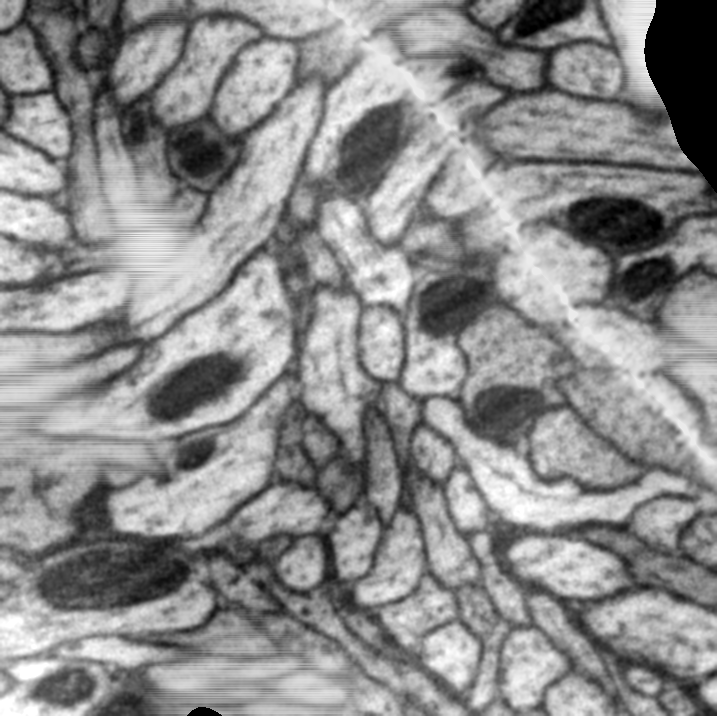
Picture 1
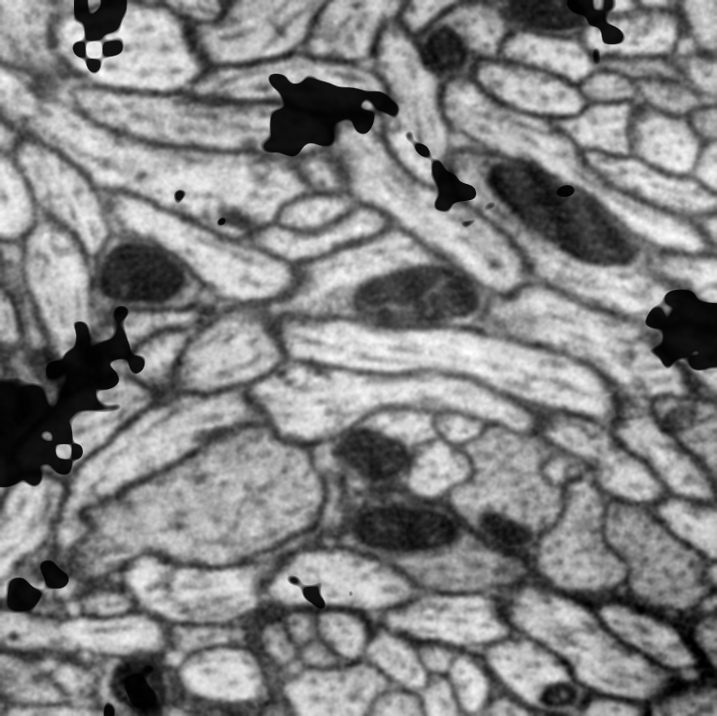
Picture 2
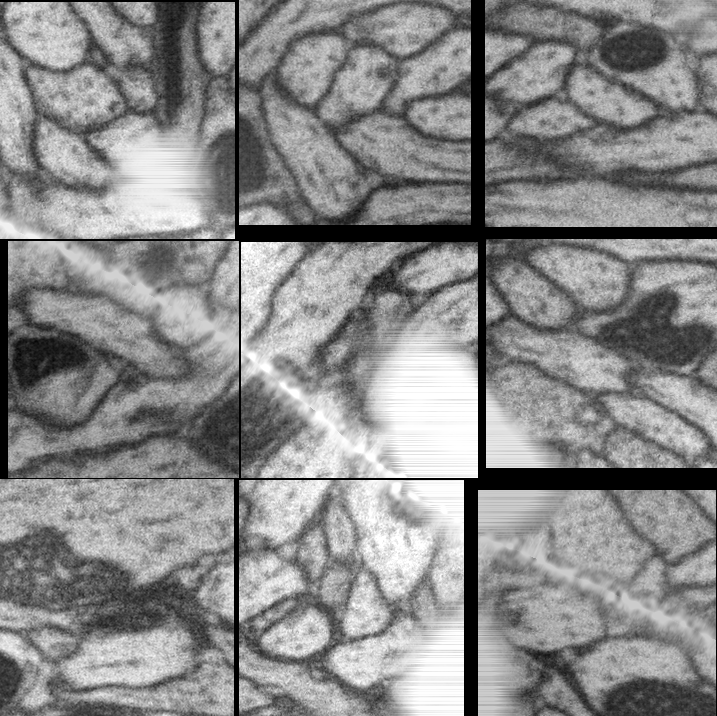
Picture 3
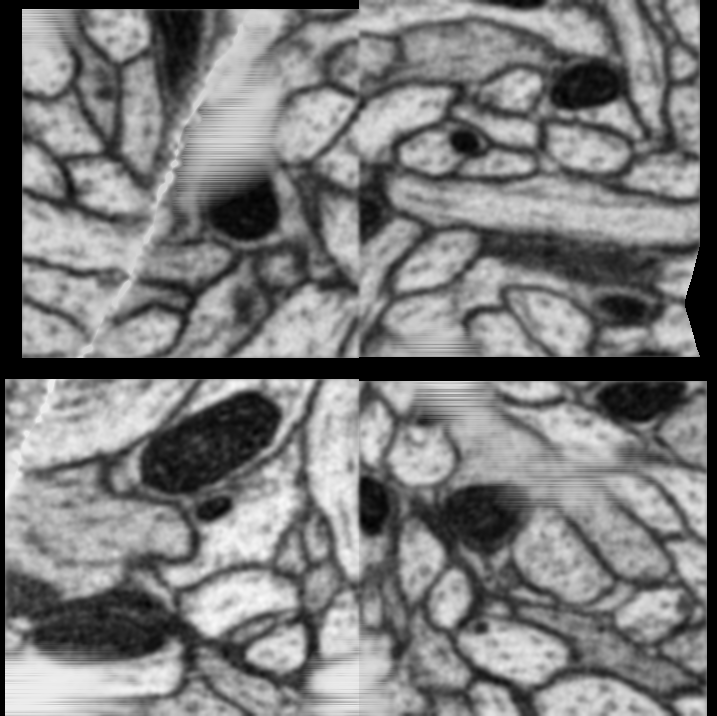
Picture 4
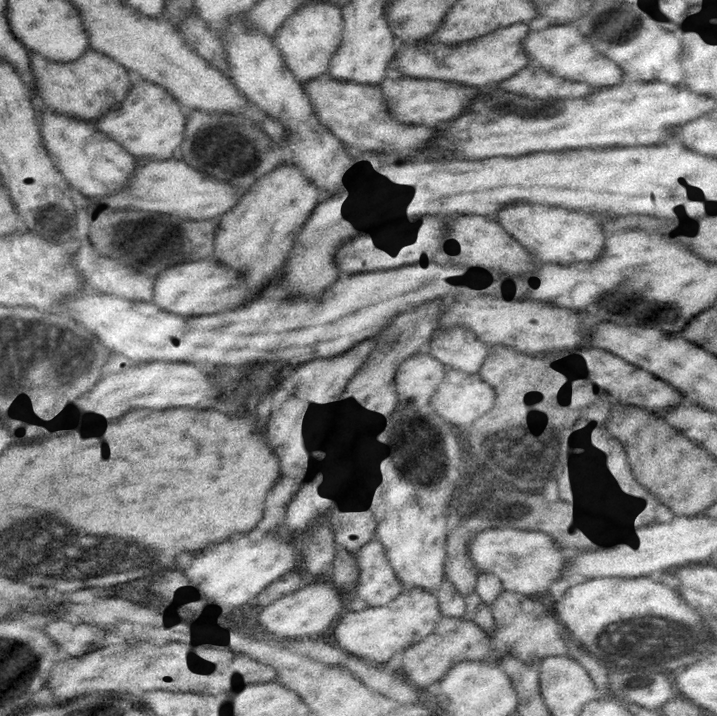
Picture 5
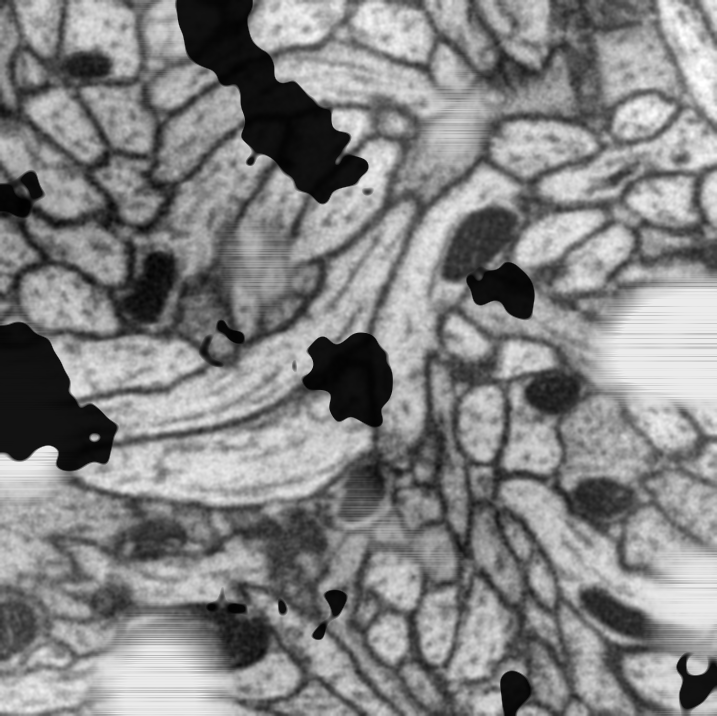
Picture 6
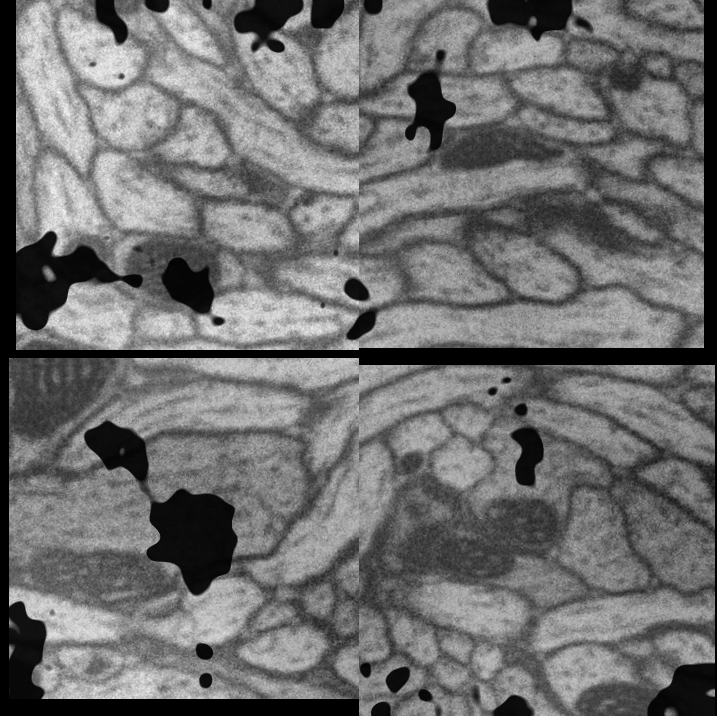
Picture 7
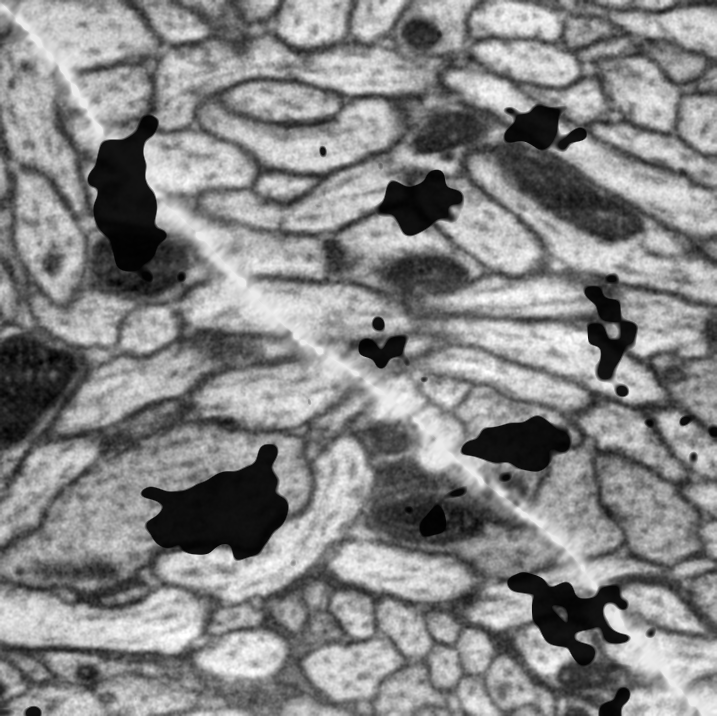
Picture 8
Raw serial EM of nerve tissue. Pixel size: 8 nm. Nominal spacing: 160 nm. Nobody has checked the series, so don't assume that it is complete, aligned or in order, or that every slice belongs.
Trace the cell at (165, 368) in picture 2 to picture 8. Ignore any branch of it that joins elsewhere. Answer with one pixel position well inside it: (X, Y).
(150, 327)

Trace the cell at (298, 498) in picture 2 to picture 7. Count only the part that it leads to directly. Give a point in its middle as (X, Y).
(125, 531)

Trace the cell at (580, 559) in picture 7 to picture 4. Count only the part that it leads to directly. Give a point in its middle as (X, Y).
(549, 552)

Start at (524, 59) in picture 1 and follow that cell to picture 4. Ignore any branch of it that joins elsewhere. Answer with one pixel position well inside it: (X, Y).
(513, 131)

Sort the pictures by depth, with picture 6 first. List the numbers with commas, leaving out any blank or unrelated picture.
6, 1, 4, 3, 5, 7, 8, 2

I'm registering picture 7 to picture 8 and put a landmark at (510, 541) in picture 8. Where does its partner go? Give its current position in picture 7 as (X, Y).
(519, 572)

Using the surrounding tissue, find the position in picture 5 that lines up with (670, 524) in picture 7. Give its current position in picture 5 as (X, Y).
(666, 461)

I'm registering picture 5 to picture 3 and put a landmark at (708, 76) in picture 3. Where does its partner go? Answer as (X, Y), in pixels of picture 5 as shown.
(690, 38)

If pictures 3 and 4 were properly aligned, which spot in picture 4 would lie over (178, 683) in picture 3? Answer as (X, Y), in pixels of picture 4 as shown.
(130, 706)

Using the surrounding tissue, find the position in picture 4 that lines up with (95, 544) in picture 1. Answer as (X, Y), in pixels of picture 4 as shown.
(95, 599)

